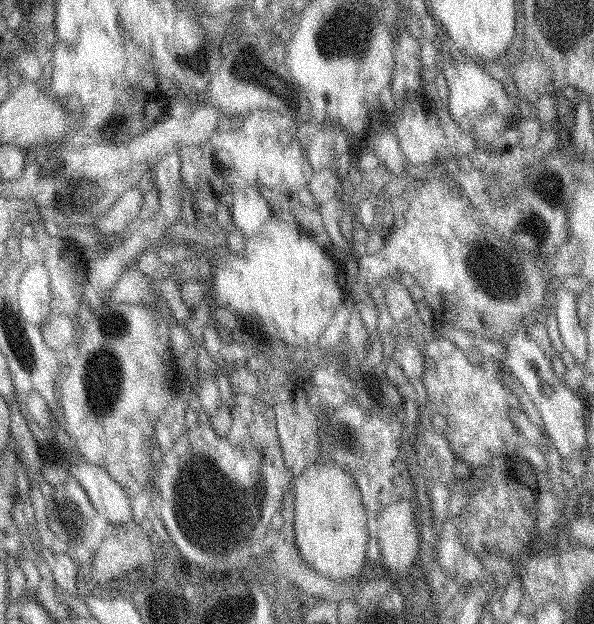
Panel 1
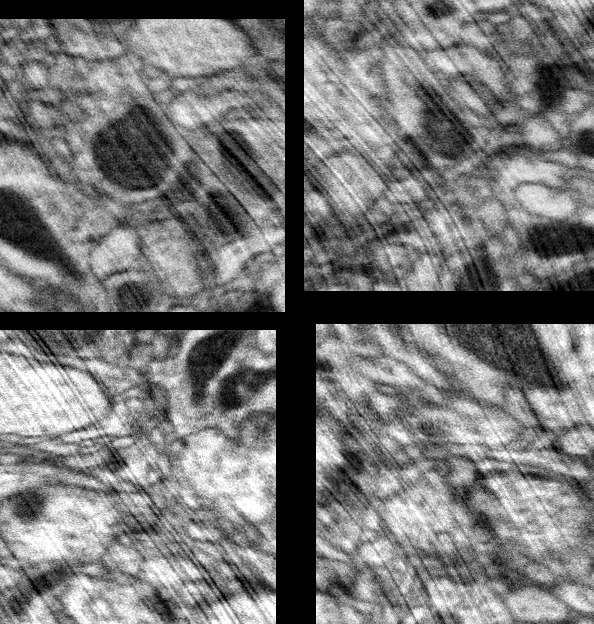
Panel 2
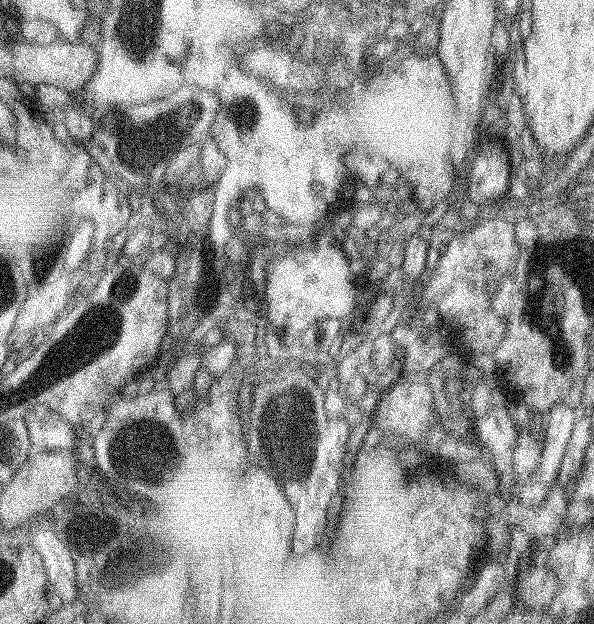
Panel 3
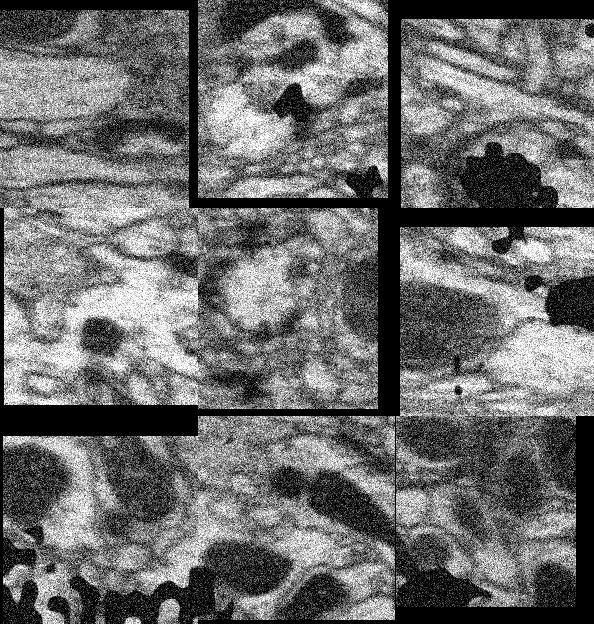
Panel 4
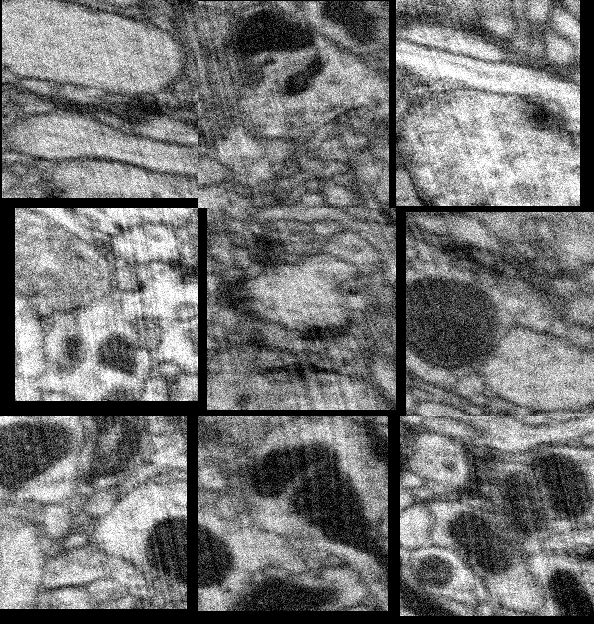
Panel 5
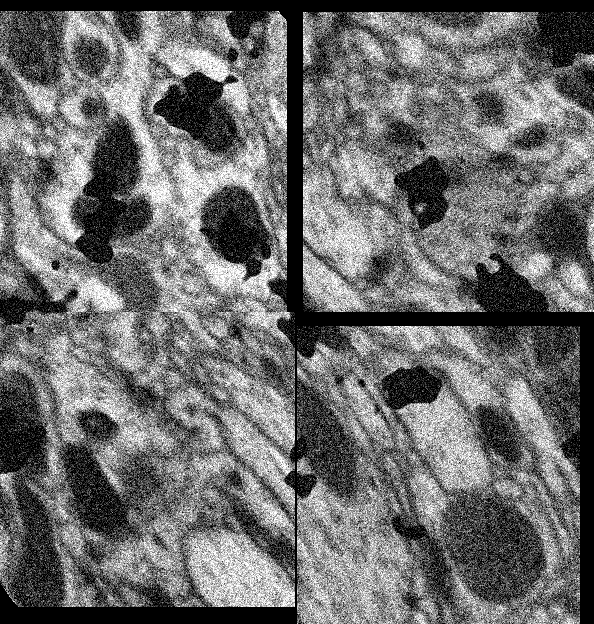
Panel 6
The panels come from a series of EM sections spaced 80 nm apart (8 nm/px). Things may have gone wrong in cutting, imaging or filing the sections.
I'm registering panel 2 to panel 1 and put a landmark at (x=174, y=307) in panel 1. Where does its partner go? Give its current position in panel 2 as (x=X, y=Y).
(x=579, y=87)

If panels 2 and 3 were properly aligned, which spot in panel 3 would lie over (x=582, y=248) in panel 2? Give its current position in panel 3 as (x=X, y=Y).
(x=30, y=281)

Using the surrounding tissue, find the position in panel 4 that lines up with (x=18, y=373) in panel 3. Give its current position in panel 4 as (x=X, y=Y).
(x=381, y=548)

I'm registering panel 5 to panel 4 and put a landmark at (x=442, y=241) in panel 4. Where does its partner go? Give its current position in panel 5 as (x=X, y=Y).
(x=451, y=238)

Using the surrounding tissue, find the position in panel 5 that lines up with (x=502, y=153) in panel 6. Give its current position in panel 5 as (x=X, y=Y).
(x=77, y=322)

